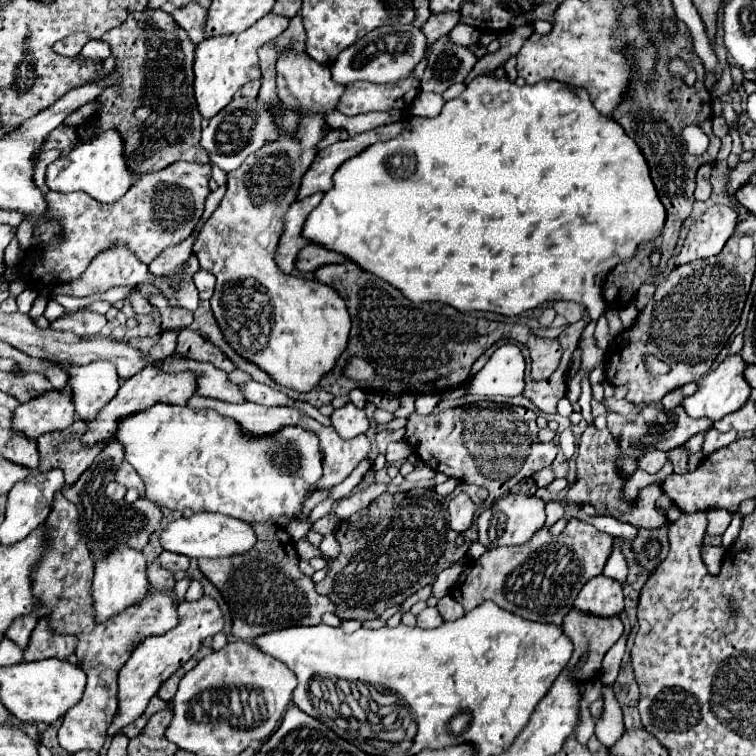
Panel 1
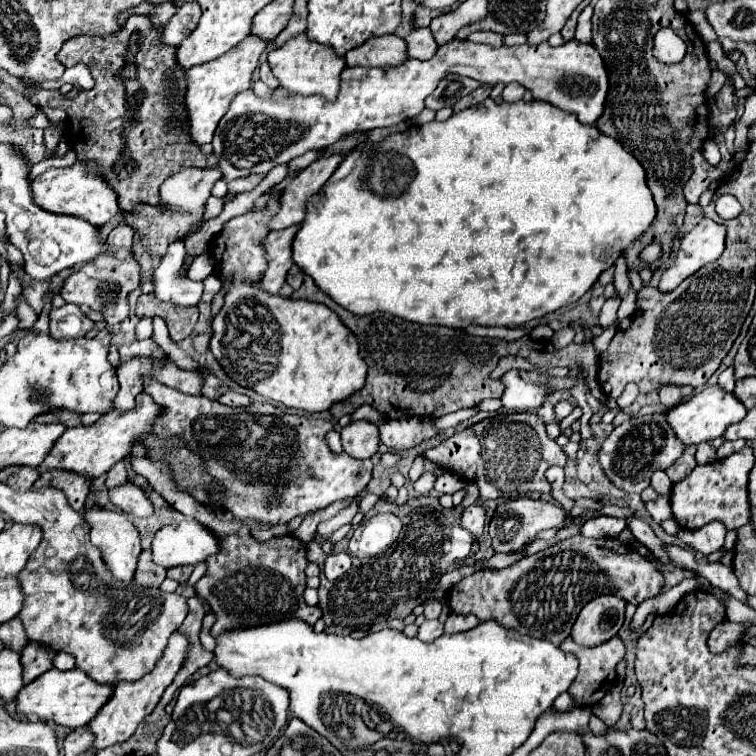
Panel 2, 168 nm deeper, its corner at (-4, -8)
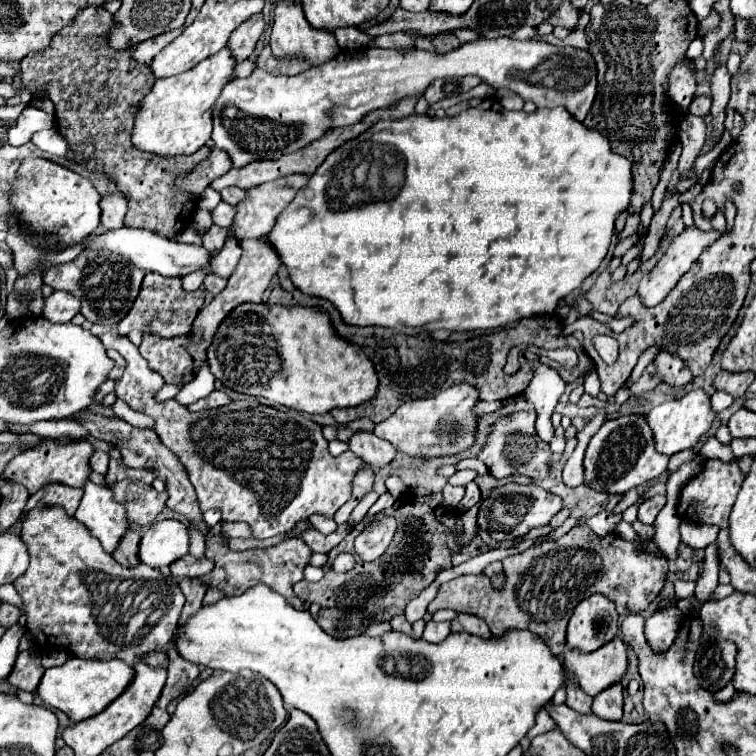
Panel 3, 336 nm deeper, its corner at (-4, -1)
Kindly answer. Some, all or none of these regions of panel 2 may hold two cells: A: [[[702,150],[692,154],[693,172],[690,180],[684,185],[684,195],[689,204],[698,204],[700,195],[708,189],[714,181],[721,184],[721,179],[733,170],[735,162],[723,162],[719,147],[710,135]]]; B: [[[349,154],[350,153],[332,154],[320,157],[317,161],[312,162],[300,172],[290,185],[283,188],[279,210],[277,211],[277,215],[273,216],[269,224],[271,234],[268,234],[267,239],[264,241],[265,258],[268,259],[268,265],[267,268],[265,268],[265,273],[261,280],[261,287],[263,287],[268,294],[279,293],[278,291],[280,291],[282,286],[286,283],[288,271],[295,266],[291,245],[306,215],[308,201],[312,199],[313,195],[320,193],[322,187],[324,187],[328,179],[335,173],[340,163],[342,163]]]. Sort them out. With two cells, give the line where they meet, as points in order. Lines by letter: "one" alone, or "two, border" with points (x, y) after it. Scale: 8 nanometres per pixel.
A: two, border (702, 150), (701, 154), (711, 164), (715, 165), (722, 161)
B: two, border (300, 224), (291, 224), (287, 227), (271, 230)

